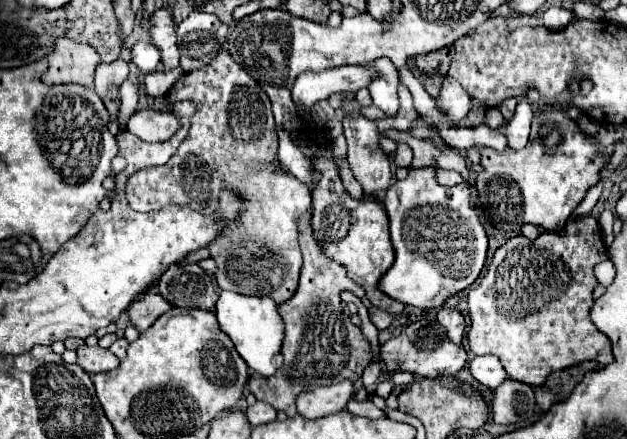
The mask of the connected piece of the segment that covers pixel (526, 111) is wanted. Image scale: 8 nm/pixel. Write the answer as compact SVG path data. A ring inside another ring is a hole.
M521 101L515 109L513 119L505 125L505 135L507 135L511 149L523 149L527 145L527 137L529 137L533 117L535 117L533 105L529 105L527 101Z

